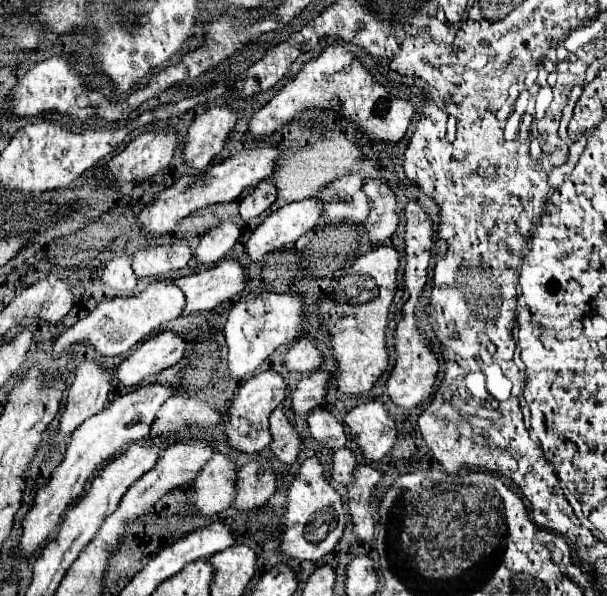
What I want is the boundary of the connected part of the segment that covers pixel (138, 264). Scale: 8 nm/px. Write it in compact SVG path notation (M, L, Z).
M170 240L154 248L138 250L132 258L136 278L166 278L182 270L192 258L192 250L184 240Z

